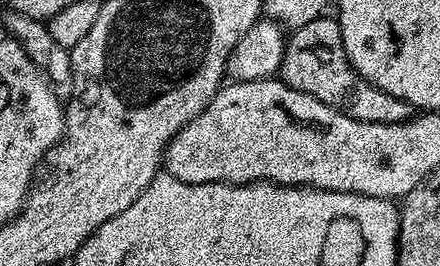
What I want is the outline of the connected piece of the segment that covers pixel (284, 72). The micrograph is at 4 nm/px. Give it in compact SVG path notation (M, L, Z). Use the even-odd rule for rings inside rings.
M326 18L313 19L308 25L289 32L280 72L282 82L300 93L308 93L308 97L316 97L316 101L324 101L324 105L356 121L405 123L412 115L410 104L400 101L400 97L392 97L392 93L384 93L384 89L376 89L376 85L360 77L348 61L337 18Z

